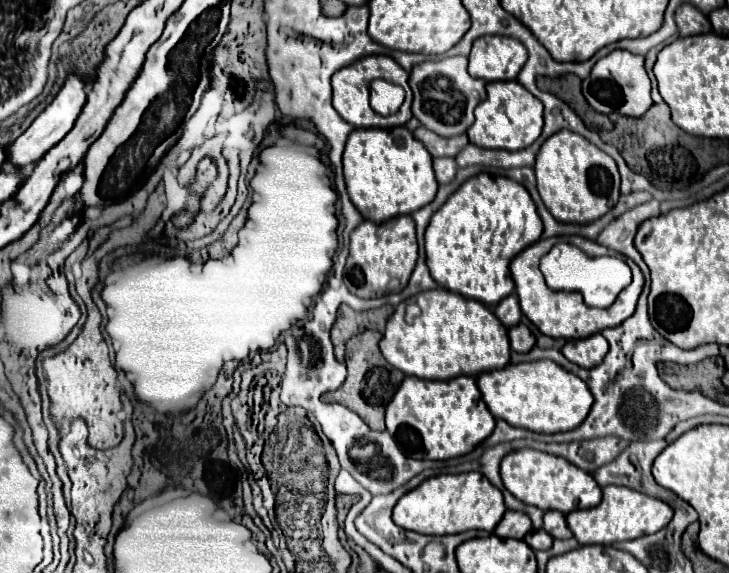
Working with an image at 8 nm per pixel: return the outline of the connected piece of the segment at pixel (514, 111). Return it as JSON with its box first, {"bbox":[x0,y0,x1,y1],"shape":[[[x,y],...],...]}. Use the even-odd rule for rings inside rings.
{"bbox":[468,80,542,150],"shape":[[[498,80],[486,84],[486,100],[476,108],[476,122],[468,128],[468,138],[480,148],[522,150],[542,132],[542,102],[516,80]]]}

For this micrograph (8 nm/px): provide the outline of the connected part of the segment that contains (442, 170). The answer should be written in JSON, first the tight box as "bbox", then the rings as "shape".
{"bbox":[434,158,456,184],"shape":[[[434,158],[434,172],[436,172],[436,180],[440,184],[448,184],[454,174],[456,174],[456,162],[454,158]]]}

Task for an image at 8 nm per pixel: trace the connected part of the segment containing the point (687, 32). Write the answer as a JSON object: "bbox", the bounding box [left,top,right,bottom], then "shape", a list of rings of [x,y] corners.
{"bbox":[676,2,712,36],"shape":[[[684,2],[676,8],[676,26],[678,26],[678,32],[680,36],[692,36],[692,34],[706,34],[706,32],[712,32],[712,26],[710,26],[710,20],[706,14],[702,14],[696,6]]]}

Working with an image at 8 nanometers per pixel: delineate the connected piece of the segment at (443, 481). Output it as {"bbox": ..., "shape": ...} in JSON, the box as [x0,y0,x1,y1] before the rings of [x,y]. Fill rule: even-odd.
{"bbox":[394,472,506,534],"shape":[[[464,472],[464,474],[440,474],[424,480],[418,488],[406,492],[394,506],[394,522],[412,532],[420,534],[458,534],[464,530],[494,530],[506,512],[502,492],[490,484],[486,476],[480,472]]]}

